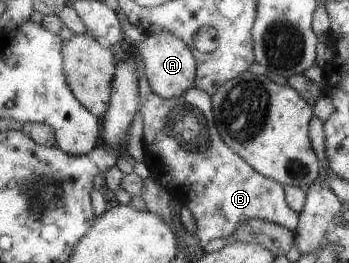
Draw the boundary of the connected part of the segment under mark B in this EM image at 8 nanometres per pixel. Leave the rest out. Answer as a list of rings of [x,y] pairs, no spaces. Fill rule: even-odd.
[[[145,75],[141,78],[141,114],[143,129],[145,130],[145,163],[151,168],[152,177],[169,190],[174,201],[182,201],[197,221],[196,236],[203,242],[211,242],[215,238],[229,238],[233,236],[243,221],[263,219],[290,228],[295,234],[298,232],[301,214],[295,212],[286,199],[286,186],[263,176],[254,166],[237,154],[223,140],[215,122],[214,104],[212,96],[197,88],[190,88],[183,96],[174,99],[164,99],[151,88],[150,80]]]

